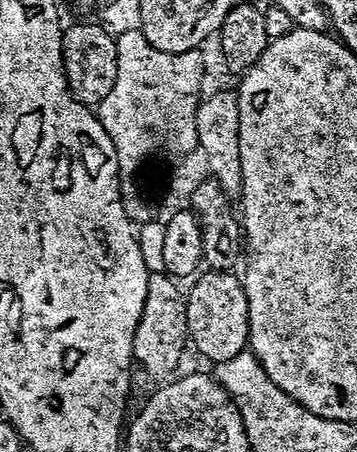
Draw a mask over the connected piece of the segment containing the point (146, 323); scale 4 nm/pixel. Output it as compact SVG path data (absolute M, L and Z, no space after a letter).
M149 271L147 276L146 302L143 304L138 328L135 330L135 363L146 370L147 374L162 380L174 371L188 346L188 325L186 324L185 293L178 288L179 283L164 271Z

